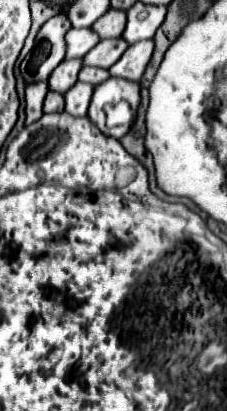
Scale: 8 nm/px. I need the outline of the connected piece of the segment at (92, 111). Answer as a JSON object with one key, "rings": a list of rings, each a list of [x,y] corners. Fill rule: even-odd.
{"rings":[[[109,77],[105,83],[95,87],[93,99],[91,99],[91,105],[89,105],[89,119],[91,119],[91,123],[95,127],[99,127],[99,131],[103,135],[121,139],[127,133],[127,129],[107,129],[105,111],[103,111],[105,105],[115,105],[115,103],[119,103],[123,99],[129,99],[131,107],[139,107],[139,101],[141,101],[139,83],[131,83],[131,81],[125,81],[125,79]]]}

